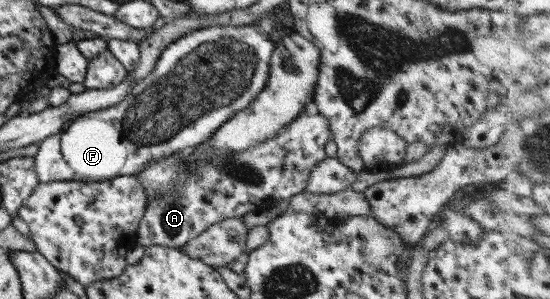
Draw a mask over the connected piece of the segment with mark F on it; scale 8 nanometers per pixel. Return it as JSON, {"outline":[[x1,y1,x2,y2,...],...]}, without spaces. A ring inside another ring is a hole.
{"outline":[[243,24,241,26,231,25,210,25,209,27,203,27,203,29,194,29,189,33,183,35,179,39,175,39,173,43,161,51,159,58,156,60,153,69,143,79,139,80,139,83,133,85,128,93,127,97,124,97,119,103,115,103,109,107,100,109,99,111,91,111,75,117,67,121,59,131,59,157,53,155,55,151,47,145,51,145,53,137,49,137,49,141,45,141,45,145,41,145,41,149,34,147,34,172,38,183,45,183,50,181,80,181,80,182,100,182,108,180,109,178,119,176,135,176,139,173,148,163,152,161,159,161,165,159,170,155,186,155,193,150,193,147,204,143,204,141,213,135,217,131,218,127,221,127,232,115,235,115,238,111,241,111,244,107,247,107,255,96,265,87,268,80,269,71,269,59,275,44,269,36,261,33,256,27,250,24]]}

